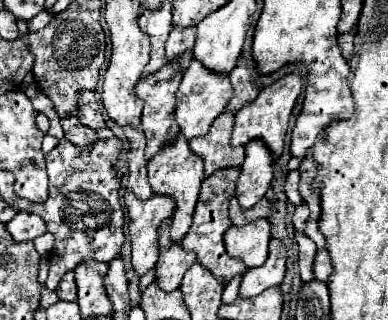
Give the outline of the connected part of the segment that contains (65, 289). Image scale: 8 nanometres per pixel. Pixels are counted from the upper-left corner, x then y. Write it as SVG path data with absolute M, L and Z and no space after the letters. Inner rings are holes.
M73 270L65 274L65 278L59 282L57 286L57 296L59 300L65 300L65 302L75 302L77 300L77 286L75 286L75 274Z

